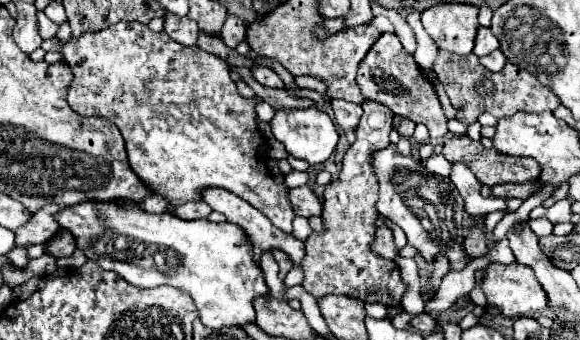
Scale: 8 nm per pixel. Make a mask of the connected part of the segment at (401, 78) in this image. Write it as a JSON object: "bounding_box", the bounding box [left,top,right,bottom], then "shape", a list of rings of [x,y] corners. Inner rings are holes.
{"bounding_box":[356,34,448,140],"shape":[[[382,34],[378,38],[378,42],[370,48],[370,52],[360,62],[356,82],[362,88],[362,96],[366,100],[382,102],[396,116],[408,118],[416,124],[426,124],[432,140],[444,138],[448,134],[448,126],[446,126],[448,122],[438,102],[438,96],[434,92],[434,86],[426,78],[422,78],[414,56],[406,54],[396,34]]]}

